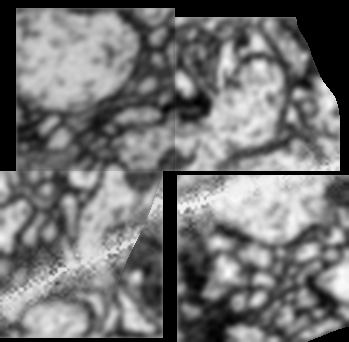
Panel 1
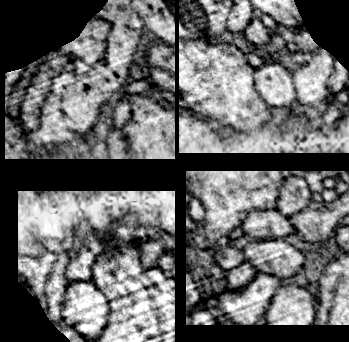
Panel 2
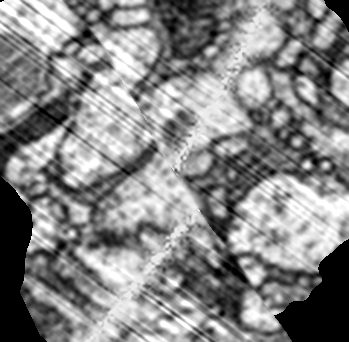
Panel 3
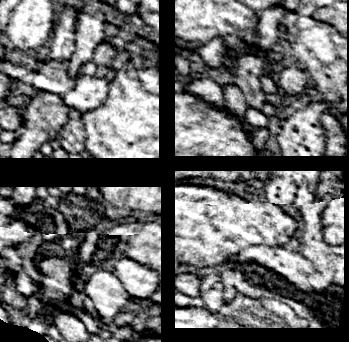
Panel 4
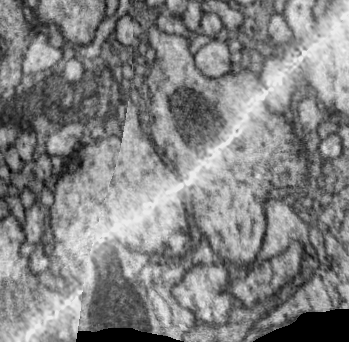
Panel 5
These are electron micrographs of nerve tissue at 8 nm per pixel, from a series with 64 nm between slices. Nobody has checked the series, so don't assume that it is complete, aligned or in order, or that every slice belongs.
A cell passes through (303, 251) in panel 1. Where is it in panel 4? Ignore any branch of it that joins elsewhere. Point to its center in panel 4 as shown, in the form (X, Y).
(188, 284)

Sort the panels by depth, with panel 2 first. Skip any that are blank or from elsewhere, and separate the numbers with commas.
2, 4, 3, 1, 5

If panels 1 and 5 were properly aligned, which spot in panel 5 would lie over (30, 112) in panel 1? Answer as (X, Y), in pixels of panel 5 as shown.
(317, 15)

